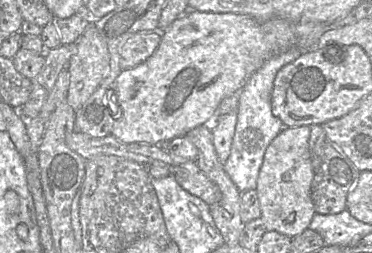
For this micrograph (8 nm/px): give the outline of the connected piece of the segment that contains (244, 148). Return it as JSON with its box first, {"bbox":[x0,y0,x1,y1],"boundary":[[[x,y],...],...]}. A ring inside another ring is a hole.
{"bbox":[224,48,303,193],"boundary":[[[290,48],[268,59],[247,80],[239,93],[237,123],[231,145],[231,152],[224,163],[224,169],[237,189],[242,193],[256,189],[257,179],[267,147],[272,140],[287,127],[272,113],[271,95],[277,72],[285,65],[297,59],[303,50]]]}

